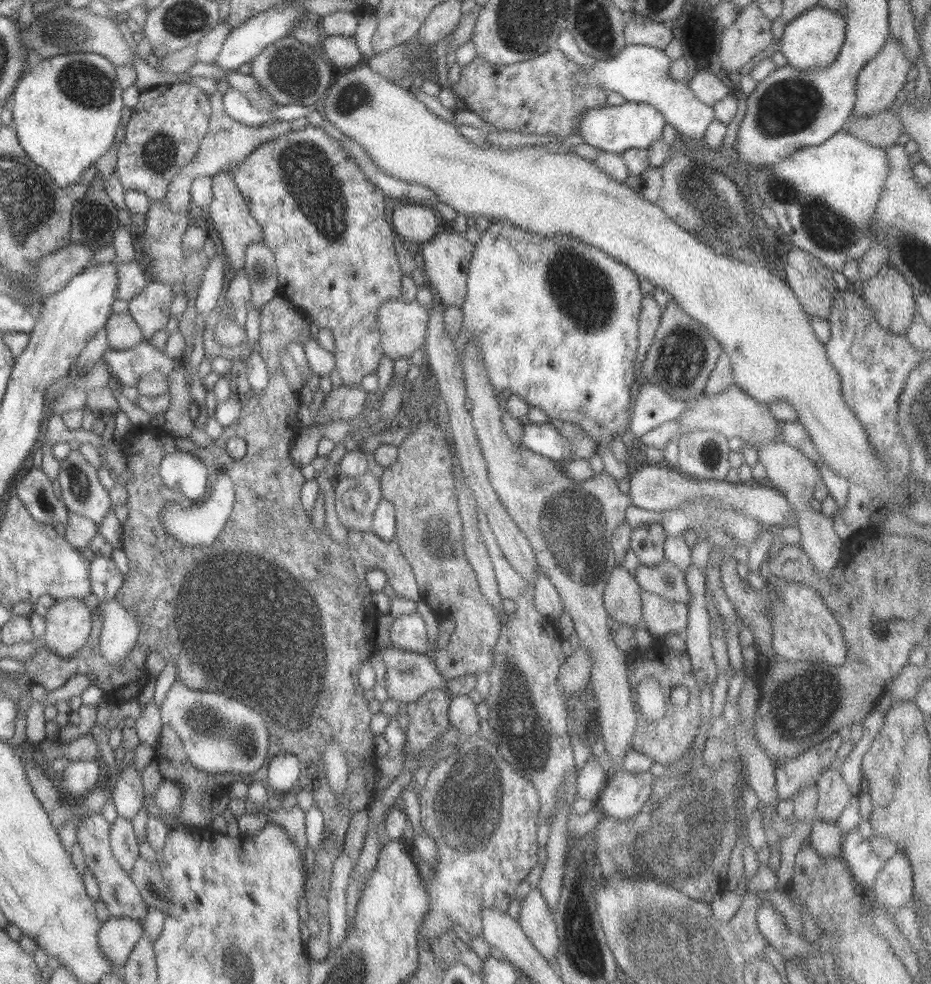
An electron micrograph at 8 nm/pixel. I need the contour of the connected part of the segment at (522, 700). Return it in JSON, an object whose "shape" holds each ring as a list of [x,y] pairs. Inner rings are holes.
{"shape":[[[477,509],[475,517],[477,517],[479,535],[481,535],[492,564],[497,593],[502,599],[512,600],[516,605],[515,611],[509,614],[507,619],[497,617],[500,622],[500,633],[492,648],[491,668],[487,670],[490,685],[489,696],[485,702],[489,707],[487,722],[492,730],[490,742],[495,746],[499,756],[503,757],[503,760],[508,762],[516,773],[522,775],[534,786],[539,803],[538,812],[547,820],[550,814],[557,809],[558,802],[554,802],[557,795],[569,794],[569,797],[576,799],[574,793],[575,768],[570,748],[571,735],[567,729],[569,726],[568,704],[566,704],[567,700],[564,698],[562,690],[558,688],[558,670],[566,658],[559,647],[561,637],[553,626],[554,620],[541,615],[533,607],[535,589],[528,582],[525,582],[503,558],[486,522],[485,514]]]}

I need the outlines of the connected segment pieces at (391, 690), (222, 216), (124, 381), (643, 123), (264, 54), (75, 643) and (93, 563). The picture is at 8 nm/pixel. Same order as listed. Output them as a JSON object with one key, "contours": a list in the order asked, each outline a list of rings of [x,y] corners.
{"contours":[[[[375,645],[375,651],[379,653],[379,658],[381,658],[385,668],[383,688],[388,699],[407,704],[413,703],[427,690],[446,690],[448,682],[438,673],[434,667],[434,662],[431,662],[426,654],[396,649],[391,645],[385,647]]],[[[218,172],[211,177],[210,191],[212,194],[211,202],[202,210],[203,218],[215,235],[219,237],[223,255],[225,256],[224,282],[227,283],[230,277],[243,269],[243,252],[250,244],[262,242],[262,232],[260,226],[251,216],[247,205],[243,202],[241,193],[235,188],[233,179],[228,172]]],[[[143,340],[135,344],[135,346],[126,349],[113,350],[108,348],[104,352],[102,361],[106,364],[106,368],[111,376],[117,378],[122,387],[135,386],[139,376],[147,374],[152,370],[162,372],[167,381],[167,376],[174,369],[174,360],[172,358],[164,355],[162,350],[157,350],[154,346]]],[[[623,101],[619,106],[604,106],[595,110],[587,110],[579,118],[577,136],[585,144],[597,150],[620,154],[627,149],[646,149],[655,140],[661,139],[664,120],[661,114],[651,106]]],[[[290,35],[263,48],[249,64],[250,75],[258,86],[261,86],[279,105],[298,104],[307,107],[319,102],[330,85],[330,80],[334,79],[332,69],[327,66],[320,50],[297,42]]],[[[75,598],[54,600],[44,616],[44,623],[41,644],[55,656],[72,657],[87,640],[90,608]]],[[[95,556],[88,562],[90,594],[98,604],[114,599],[124,577],[110,557]]]]}

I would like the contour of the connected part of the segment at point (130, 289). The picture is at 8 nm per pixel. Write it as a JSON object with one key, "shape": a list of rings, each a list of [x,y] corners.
{"shape":[[[131,261],[129,263],[115,263],[115,274],[117,277],[117,288],[115,298],[117,300],[131,300],[140,290],[149,283],[149,276],[144,273],[142,264]]]}

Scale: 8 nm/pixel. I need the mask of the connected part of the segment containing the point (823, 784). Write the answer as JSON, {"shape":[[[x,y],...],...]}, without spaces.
{"shape":[[[835,766],[818,774],[816,787],[818,794],[815,805],[816,818],[835,824],[839,813],[852,797],[851,791],[845,786]]]}

